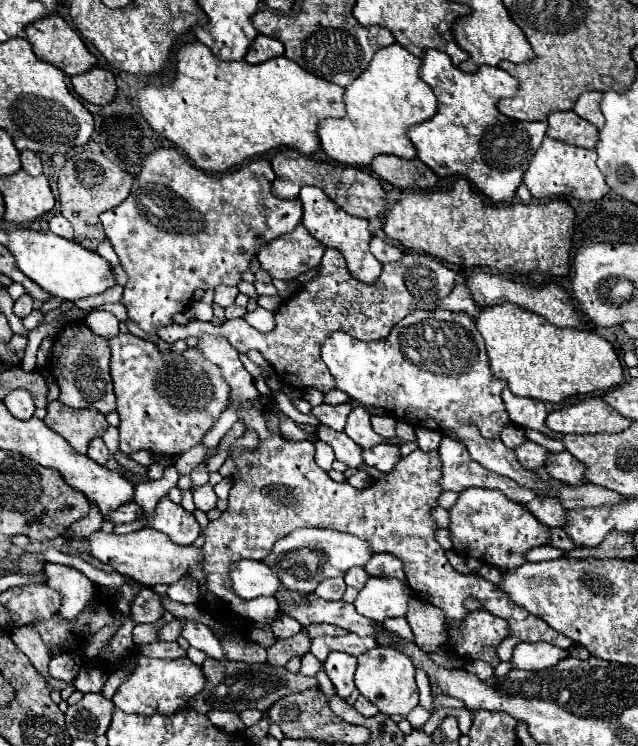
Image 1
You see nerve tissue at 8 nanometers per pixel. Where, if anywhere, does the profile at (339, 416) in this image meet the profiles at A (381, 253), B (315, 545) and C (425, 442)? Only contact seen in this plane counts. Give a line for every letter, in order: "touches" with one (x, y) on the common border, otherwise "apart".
A: apart
B: apart
C: apart

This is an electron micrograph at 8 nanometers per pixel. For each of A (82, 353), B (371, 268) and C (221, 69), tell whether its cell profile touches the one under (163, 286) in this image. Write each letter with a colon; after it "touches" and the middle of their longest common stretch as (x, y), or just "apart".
A: apart
B: touches (302, 209)
C: touches (211, 172)

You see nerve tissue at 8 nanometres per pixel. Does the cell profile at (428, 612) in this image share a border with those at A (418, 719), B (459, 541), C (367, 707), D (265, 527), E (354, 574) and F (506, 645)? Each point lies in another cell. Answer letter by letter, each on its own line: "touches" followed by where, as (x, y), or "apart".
A: apart
B: apart
C: apart
D: touches (433, 605)
E: apart
F: apart

